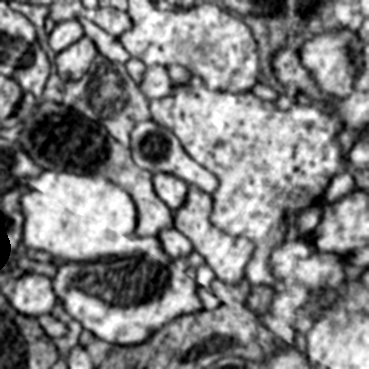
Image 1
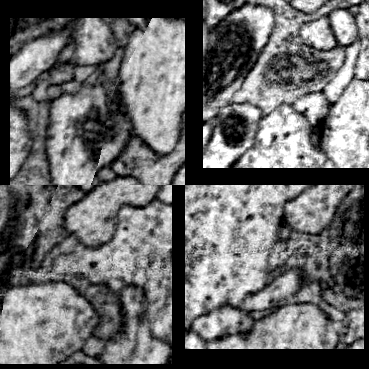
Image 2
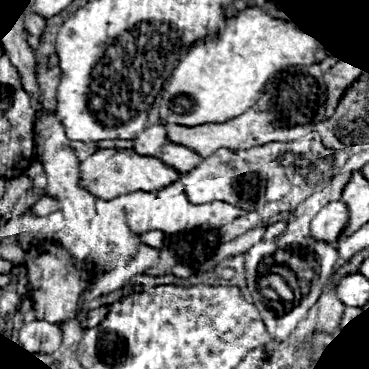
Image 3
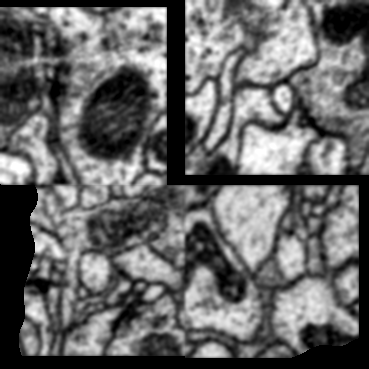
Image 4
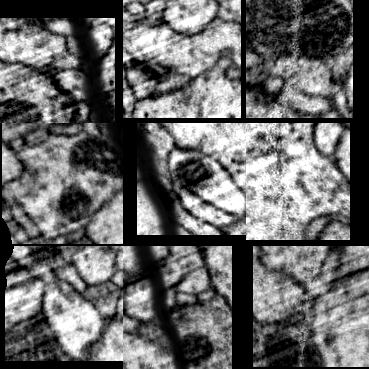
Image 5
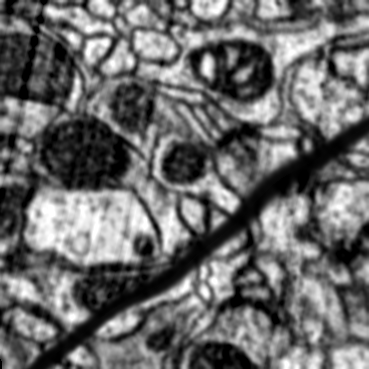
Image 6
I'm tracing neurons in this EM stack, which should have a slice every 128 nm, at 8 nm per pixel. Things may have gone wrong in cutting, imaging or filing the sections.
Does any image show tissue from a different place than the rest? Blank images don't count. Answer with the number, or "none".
none

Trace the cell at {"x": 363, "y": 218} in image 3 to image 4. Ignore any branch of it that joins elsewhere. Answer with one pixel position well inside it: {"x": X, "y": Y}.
{"x": 141, "y": 262}

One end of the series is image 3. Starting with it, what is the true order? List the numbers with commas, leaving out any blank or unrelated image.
3, 6, 1, 2, 5, 4

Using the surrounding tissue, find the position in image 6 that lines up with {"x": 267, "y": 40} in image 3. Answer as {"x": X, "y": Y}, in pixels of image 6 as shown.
{"x": 35, "y": 203}

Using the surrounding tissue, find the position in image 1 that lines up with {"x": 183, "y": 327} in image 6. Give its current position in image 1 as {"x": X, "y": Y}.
{"x": 199, "y": 346}

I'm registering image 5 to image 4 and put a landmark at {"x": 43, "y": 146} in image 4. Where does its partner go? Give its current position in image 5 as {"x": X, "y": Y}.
{"x": 217, "y": 59}

